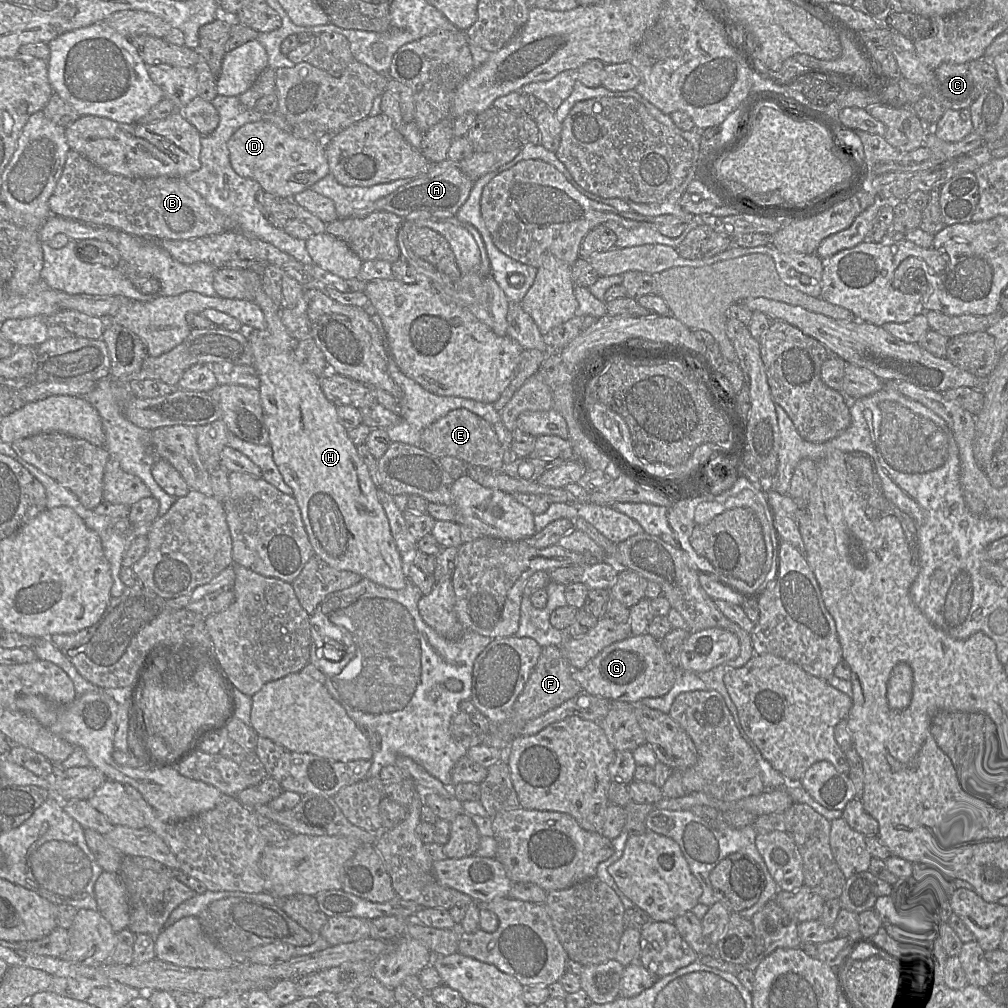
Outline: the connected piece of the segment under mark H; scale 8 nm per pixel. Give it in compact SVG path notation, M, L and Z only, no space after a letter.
M263 288L259 290L255 296L254 303L258 305L265 317L266 328L264 330L245 330L247 331L247 340L250 344L253 363L252 366L256 370L260 379L259 394L261 399L261 406L263 409L263 418L266 428L269 433L269 445L272 448L273 459L278 467L285 483L292 488L293 497L301 511L302 520L307 531L309 541L312 545L315 555L319 556L331 567L338 570L347 570L355 572L361 575L363 578L367 578L376 584L384 586L386 588L400 590L407 584L406 575L406 560L402 557L397 549L395 540L390 530L389 520L386 516L384 508L378 499L378 485L373 477L370 475L367 466L357 453L357 447L353 444L348 436L348 431L341 425L338 420L337 406L330 402L322 392L320 386L320 378L311 372L305 370L294 358L294 348L299 341L292 338L286 331L281 321L282 306L275 304L272 299L264 292Z

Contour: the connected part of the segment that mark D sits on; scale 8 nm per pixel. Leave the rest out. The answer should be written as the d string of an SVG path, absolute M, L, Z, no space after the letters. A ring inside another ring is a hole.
M254 121L239 128L228 140L229 159L241 177L259 183L264 192L292 198L330 173L324 143L302 139L268 121Z

